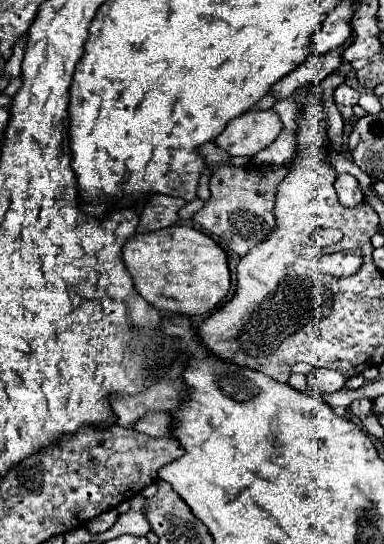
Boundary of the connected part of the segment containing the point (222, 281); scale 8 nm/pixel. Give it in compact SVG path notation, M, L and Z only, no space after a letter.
M172 225L156 233L132 235L122 249L122 257L136 291L164 313L188 317L208 313L230 289L226 253L214 239L190 225Z

